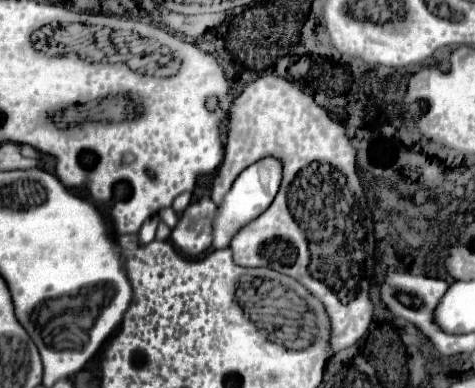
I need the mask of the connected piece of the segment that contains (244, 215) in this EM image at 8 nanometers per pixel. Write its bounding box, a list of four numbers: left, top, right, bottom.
[211,157,281,249]

